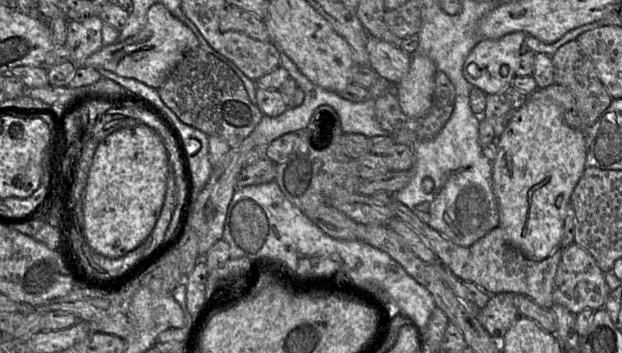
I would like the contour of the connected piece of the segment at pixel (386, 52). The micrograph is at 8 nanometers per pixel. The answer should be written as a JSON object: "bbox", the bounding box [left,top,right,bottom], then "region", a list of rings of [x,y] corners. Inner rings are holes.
{"bbox":[366,36,411,84],"region":[[[370,36],[366,48],[369,54],[369,66],[379,76],[398,84],[407,75],[411,55],[400,47]]]}

